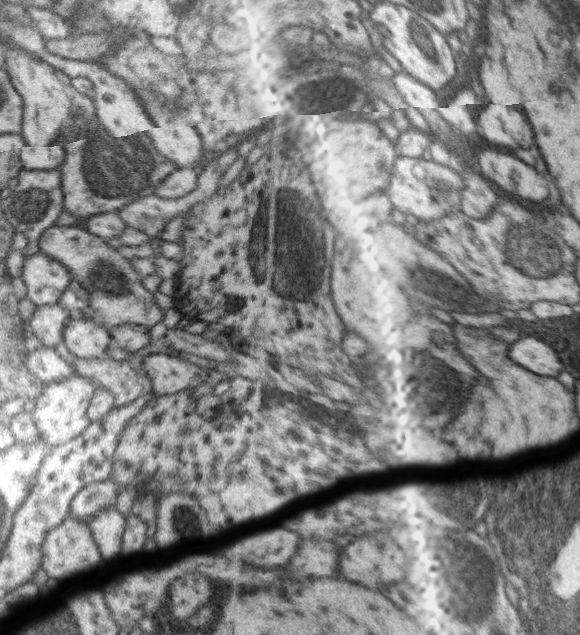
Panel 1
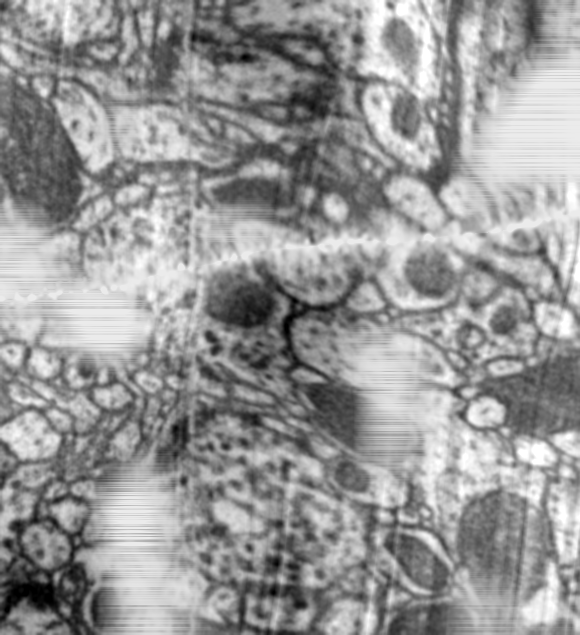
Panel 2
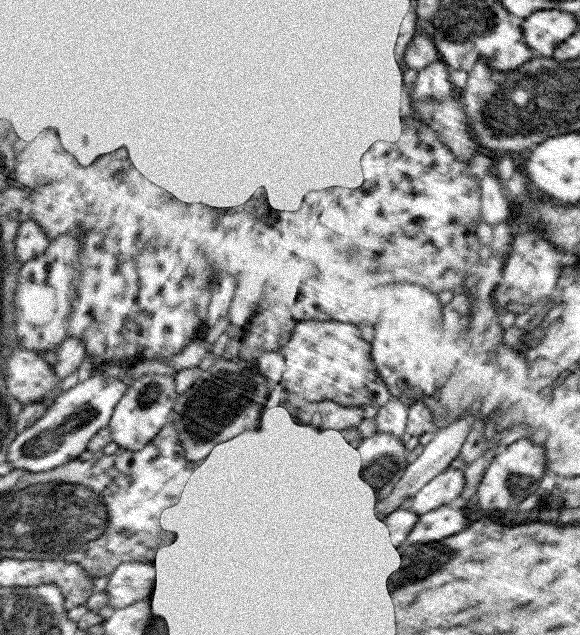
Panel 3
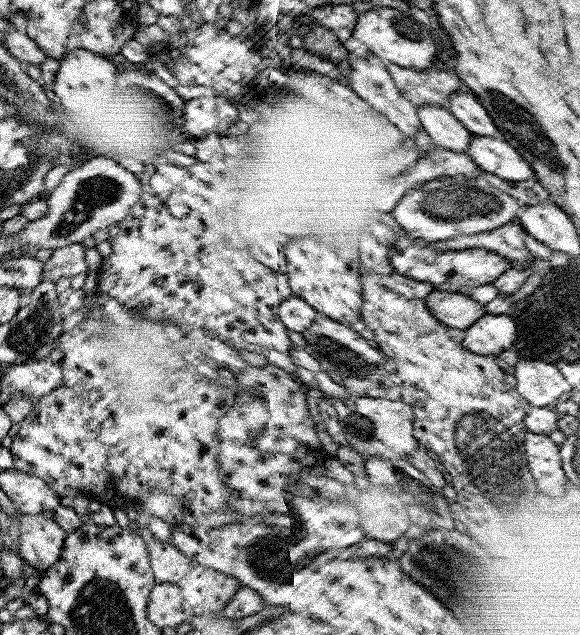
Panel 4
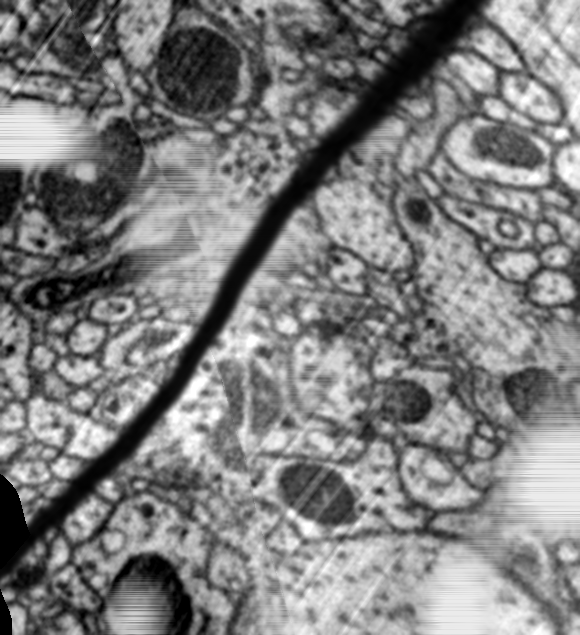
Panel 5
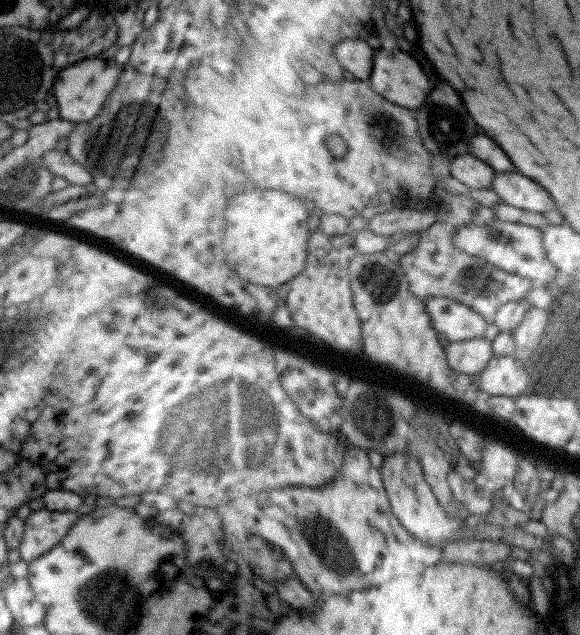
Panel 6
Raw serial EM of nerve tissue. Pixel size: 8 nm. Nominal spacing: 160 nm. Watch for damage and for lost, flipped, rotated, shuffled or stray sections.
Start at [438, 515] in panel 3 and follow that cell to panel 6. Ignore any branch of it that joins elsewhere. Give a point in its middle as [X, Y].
[486, 148]

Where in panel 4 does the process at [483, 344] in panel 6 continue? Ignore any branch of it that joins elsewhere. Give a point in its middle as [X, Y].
[453, 309]

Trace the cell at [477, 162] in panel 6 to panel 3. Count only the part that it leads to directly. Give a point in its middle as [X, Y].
[445, 488]

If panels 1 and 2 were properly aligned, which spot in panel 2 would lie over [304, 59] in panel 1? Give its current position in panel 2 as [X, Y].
[263, 141]

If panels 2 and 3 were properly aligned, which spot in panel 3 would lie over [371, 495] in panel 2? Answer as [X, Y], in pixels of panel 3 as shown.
[138, 402]

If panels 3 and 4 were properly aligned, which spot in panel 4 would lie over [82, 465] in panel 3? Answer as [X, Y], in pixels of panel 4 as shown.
[437, 459]

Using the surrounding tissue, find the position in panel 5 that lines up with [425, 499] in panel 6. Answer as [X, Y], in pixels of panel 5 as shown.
[444, 466]

